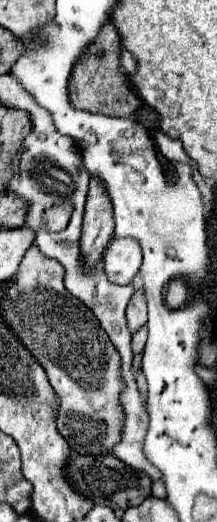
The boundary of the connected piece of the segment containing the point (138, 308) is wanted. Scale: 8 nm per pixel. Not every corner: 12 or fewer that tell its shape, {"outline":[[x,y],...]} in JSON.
{"outline":[[135,290],[127,306],[131,332],[147,322],[147,300],[143,290]]}

